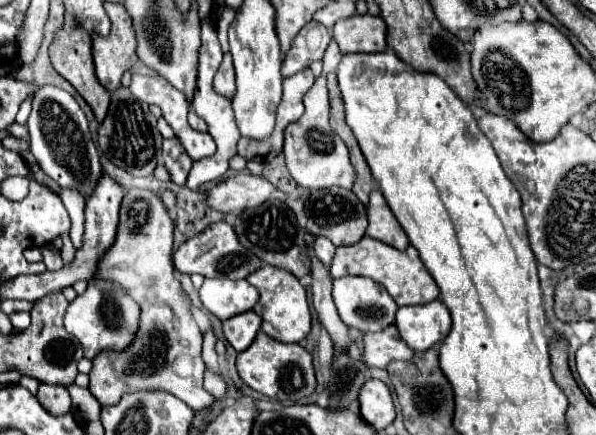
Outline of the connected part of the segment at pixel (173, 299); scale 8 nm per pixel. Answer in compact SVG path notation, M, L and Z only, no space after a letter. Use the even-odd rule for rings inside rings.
M128 190L120 206L116 240L98 260L98 270L92 278L114 282L136 300L140 306L140 324L126 350L104 350L92 360L88 390L104 406L118 404L126 392L138 390L172 392L172 396L186 402L194 412L212 404L212 394L202 388L206 370L202 360L202 332L192 318L192 304L186 292L174 278L170 262L172 242L174 222L160 198L150 190ZM180 360L188 360L188 368L178 366Z

